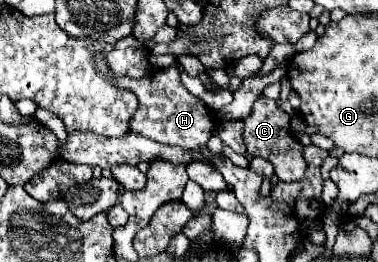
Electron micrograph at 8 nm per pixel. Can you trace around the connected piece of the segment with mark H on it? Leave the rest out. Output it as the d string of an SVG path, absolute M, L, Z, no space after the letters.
M103 54L95 56L95 64L97 64L97 72L105 80L111 80L113 86L127 88L137 96L139 108L129 122L131 132L141 134L141 136L155 140L155 142L161 142L161 144L179 146L183 150L197 150L197 148L205 146L207 140L213 136L213 130L217 126L213 110L209 110L199 98L195 98L193 94L187 92L187 88L183 86L181 78L179 78L177 66L169 66L163 70L151 70L147 76L133 80L133 78L111 76L107 70L107 62L105 62Z

